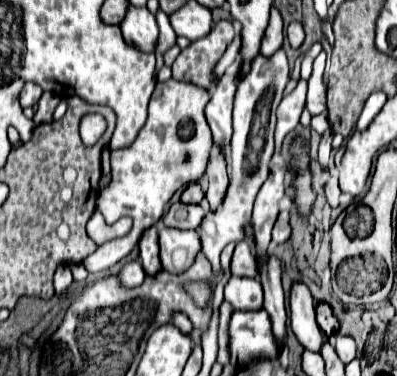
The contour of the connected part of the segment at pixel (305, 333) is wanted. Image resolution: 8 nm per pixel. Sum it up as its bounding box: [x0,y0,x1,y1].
[289,282,325,352]

